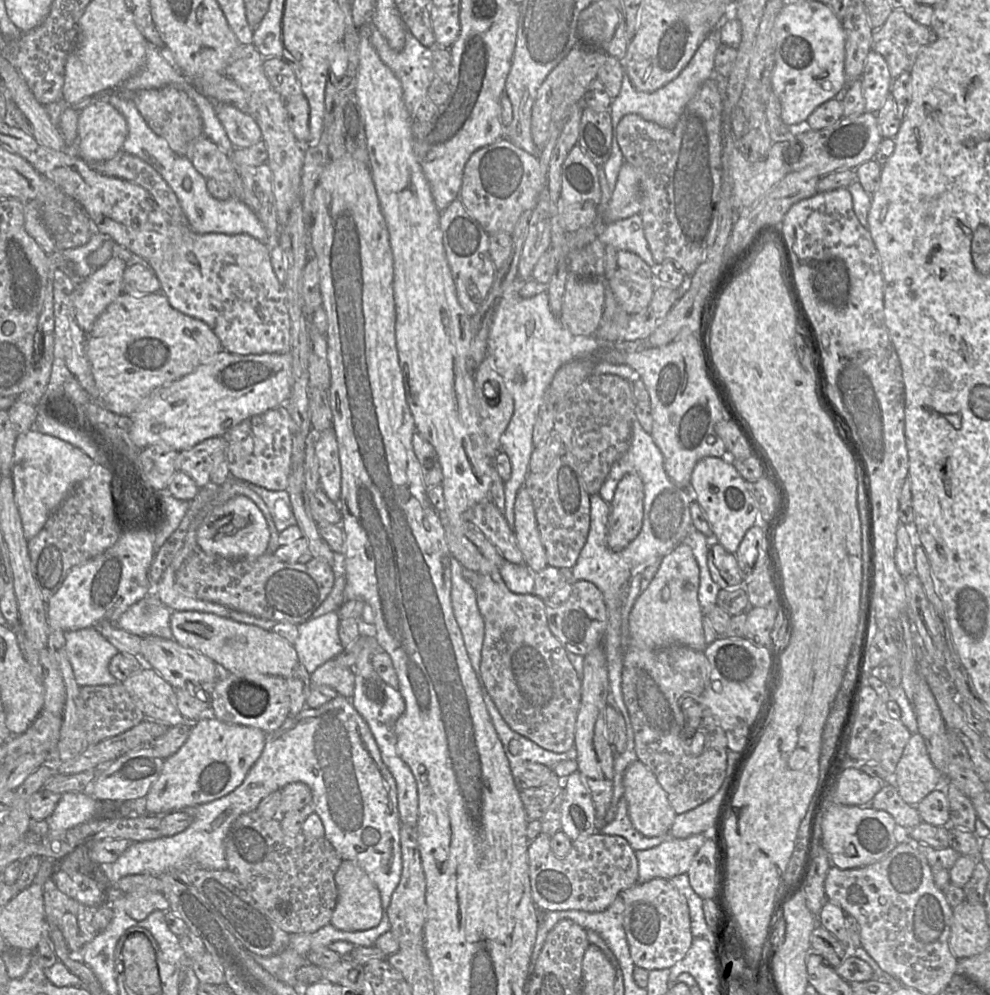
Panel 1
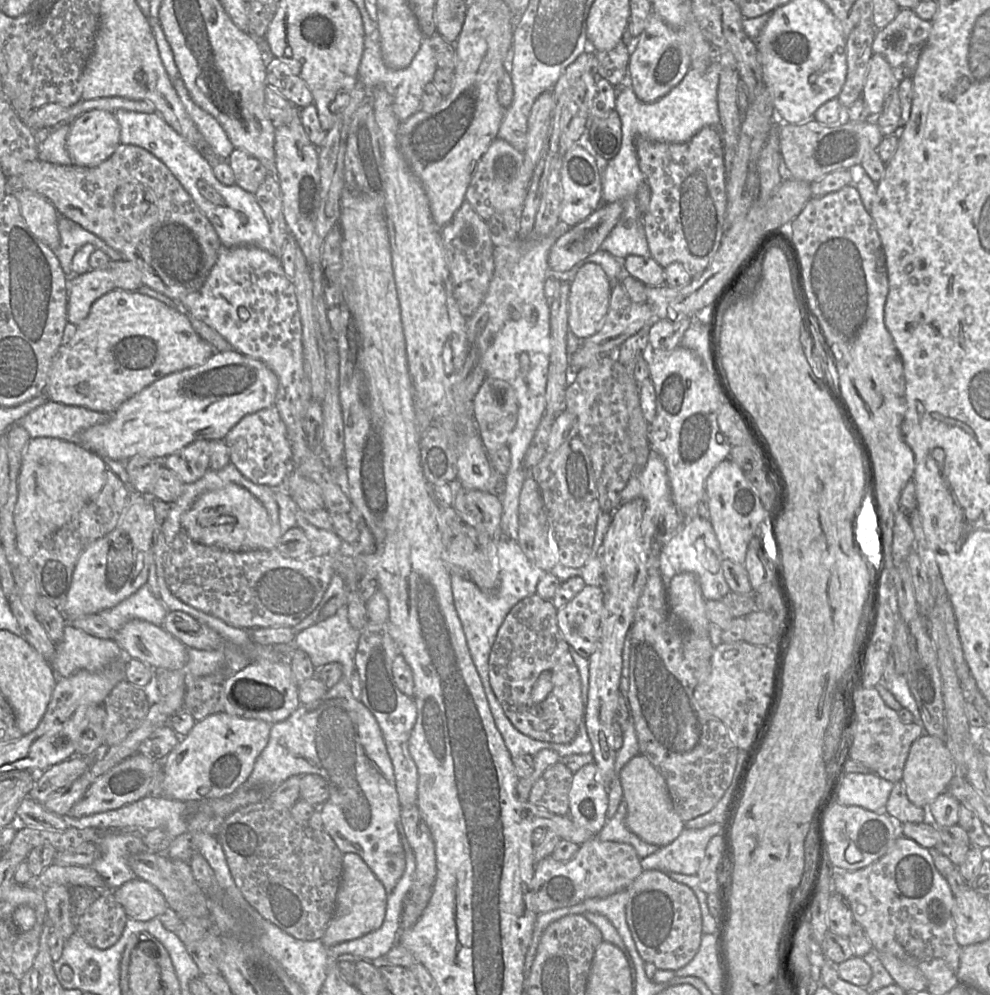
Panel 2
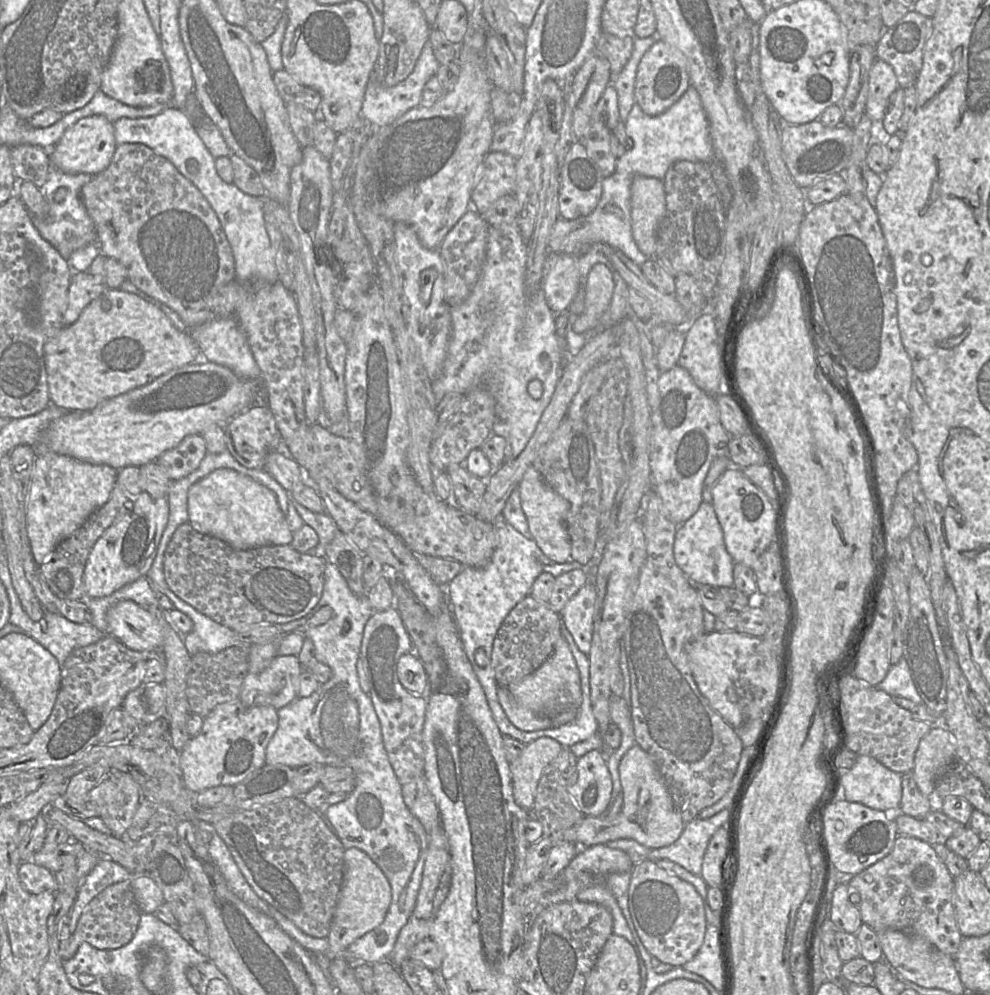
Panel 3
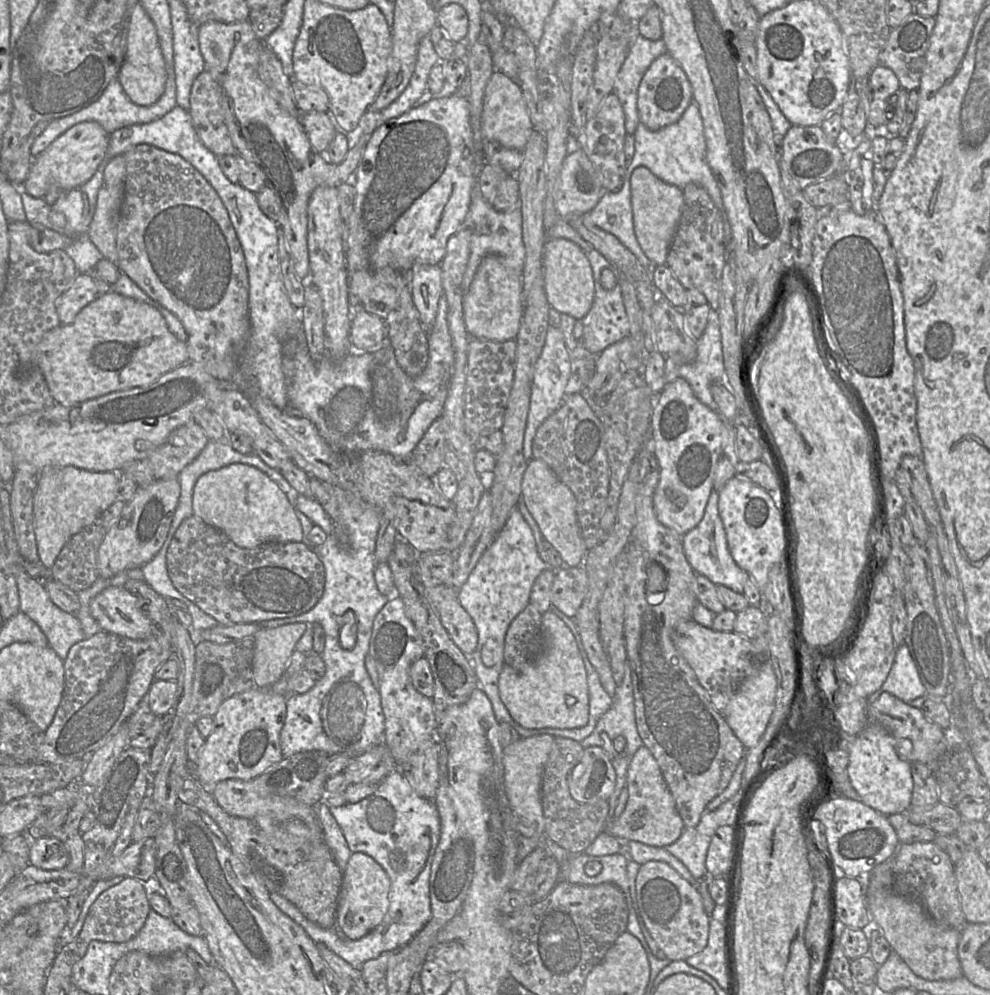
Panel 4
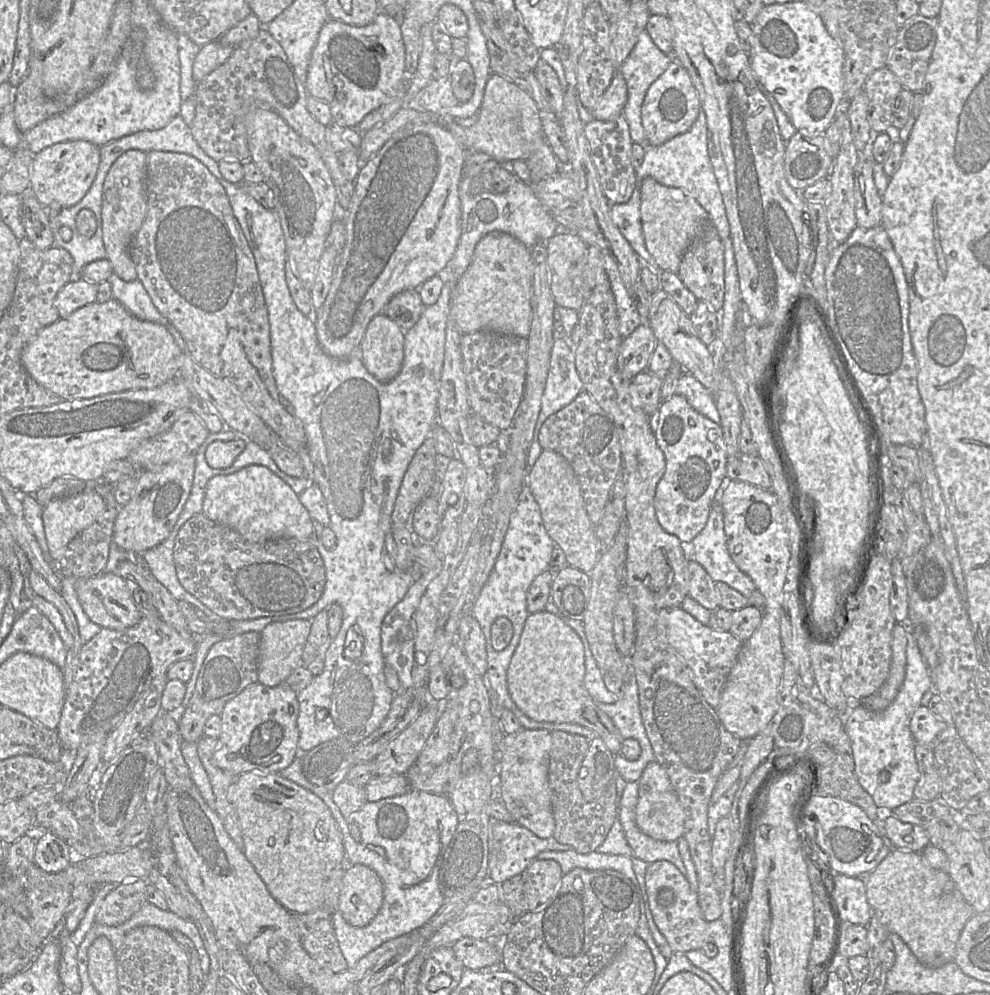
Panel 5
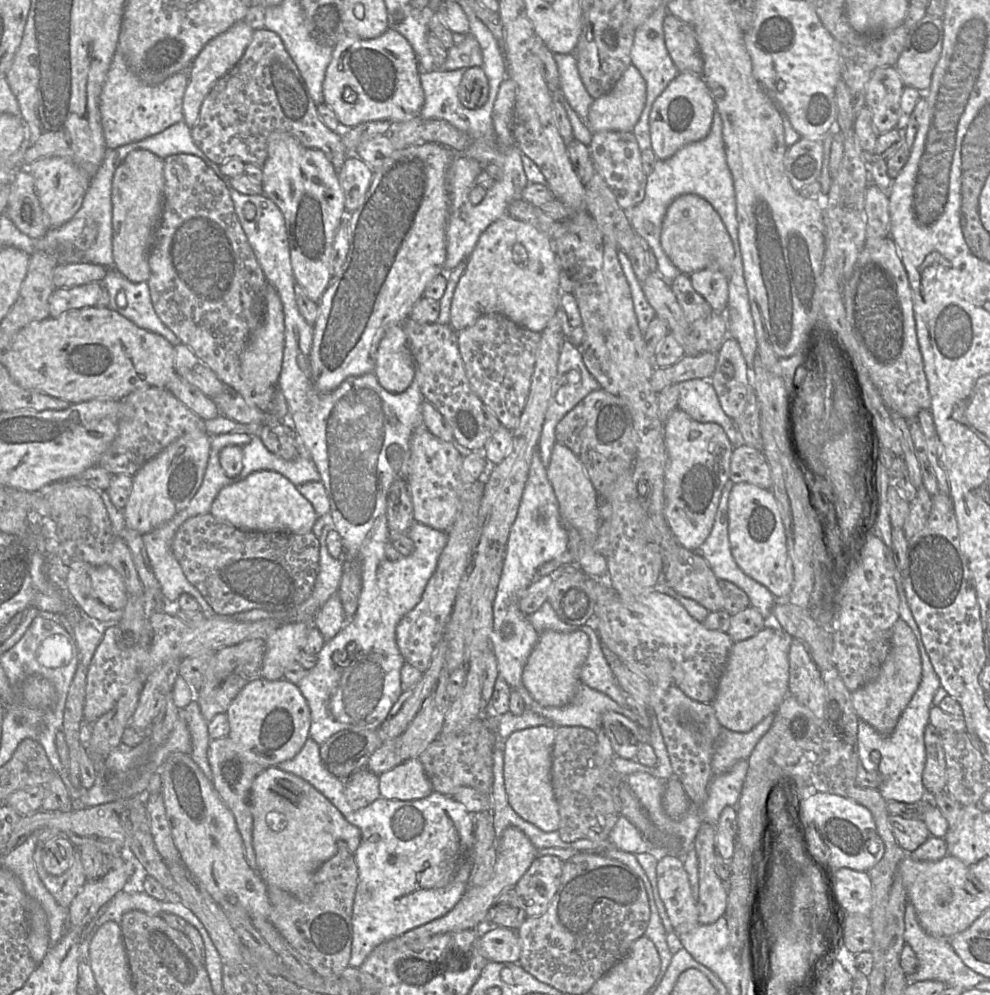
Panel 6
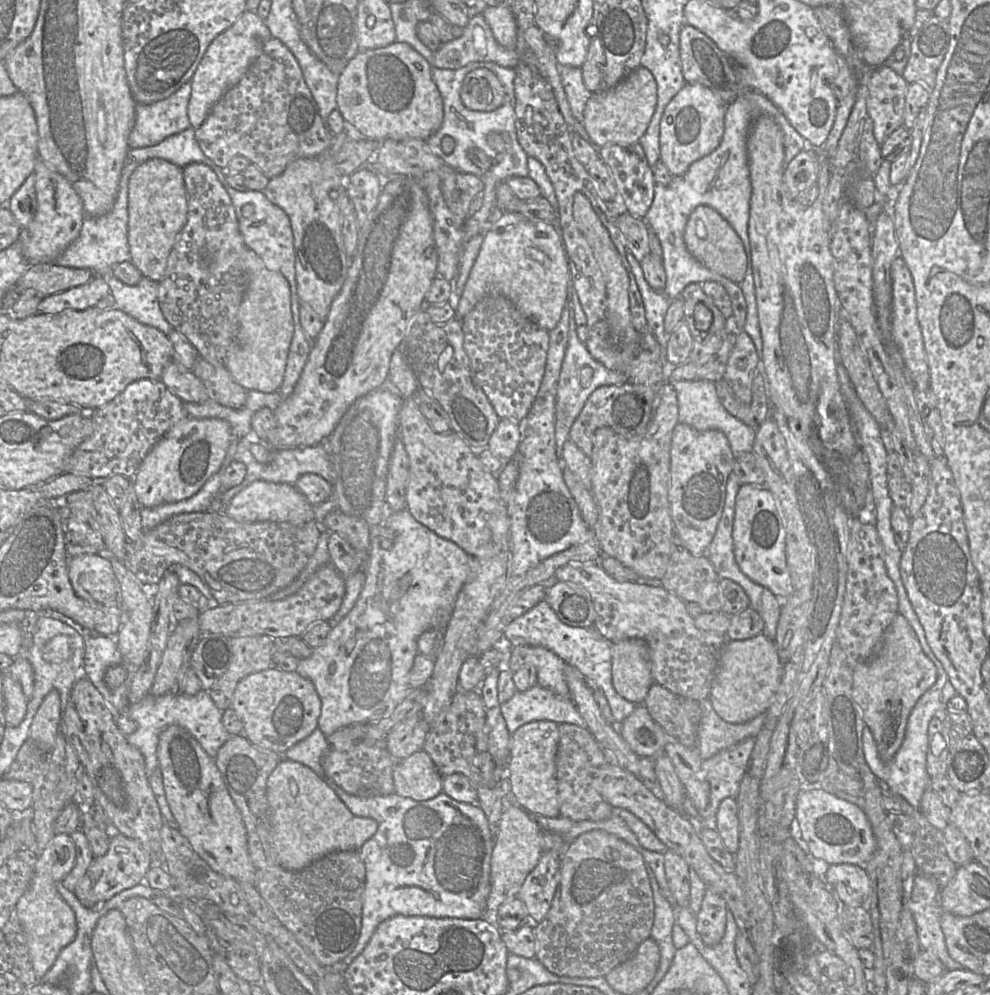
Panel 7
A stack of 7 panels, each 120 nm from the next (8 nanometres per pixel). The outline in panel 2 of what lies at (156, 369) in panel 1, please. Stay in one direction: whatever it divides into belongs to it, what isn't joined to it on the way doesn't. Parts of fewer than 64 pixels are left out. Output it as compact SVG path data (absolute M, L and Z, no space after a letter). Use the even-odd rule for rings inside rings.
M115 288L93 303L88 316L76 327L76 331L70 341L66 345L60 347L50 368L45 395L49 401L85 407L101 413L113 414L124 401L131 398L145 387L168 374L204 363L214 352L214 348L195 332L188 314L181 309L181 306L170 307L155 298L137 291L127 291Z

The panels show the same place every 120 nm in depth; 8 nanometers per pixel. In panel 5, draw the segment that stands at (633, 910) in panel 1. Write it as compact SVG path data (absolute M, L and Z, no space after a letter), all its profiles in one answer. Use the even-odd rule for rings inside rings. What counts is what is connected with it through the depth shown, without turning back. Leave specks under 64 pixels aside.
M659 860L648 865L645 874L646 894L653 920L674 953L701 949L713 958L717 947L709 943L708 922L698 904L698 895L680 870L671 862Z

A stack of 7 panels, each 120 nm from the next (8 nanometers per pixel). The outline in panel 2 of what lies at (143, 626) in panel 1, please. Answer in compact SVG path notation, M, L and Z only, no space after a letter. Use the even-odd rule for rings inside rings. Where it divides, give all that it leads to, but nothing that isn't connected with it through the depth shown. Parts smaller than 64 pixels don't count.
M147 584L117 605L98 613L112 630L119 631L128 621L140 619L163 626L168 608L150 592Z

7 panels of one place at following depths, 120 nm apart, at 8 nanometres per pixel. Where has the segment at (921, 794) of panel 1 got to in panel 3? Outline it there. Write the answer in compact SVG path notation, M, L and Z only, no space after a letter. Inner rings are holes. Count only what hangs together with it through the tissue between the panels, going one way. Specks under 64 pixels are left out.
M931 728L920 740L912 769L914 780L920 792L931 795L942 770L956 759L955 736L943 728Z

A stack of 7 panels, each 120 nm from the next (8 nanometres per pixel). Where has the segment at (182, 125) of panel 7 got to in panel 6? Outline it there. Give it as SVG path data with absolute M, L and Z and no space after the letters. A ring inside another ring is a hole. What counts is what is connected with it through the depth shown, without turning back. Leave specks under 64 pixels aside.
M118 49L113 56L99 97L99 111L108 149L138 142L163 132L183 120L183 98L189 76L180 71L157 85L143 82L128 66Z

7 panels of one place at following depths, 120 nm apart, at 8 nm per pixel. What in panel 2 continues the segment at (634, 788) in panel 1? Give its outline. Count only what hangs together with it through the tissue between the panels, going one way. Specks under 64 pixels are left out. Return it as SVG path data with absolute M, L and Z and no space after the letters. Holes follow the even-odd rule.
M639 753L622 767L619 779L623 790L623 800L627 805L625 824L628 829L645 842L660 847L673 842L685 828L685 822L676 812L660 772Z

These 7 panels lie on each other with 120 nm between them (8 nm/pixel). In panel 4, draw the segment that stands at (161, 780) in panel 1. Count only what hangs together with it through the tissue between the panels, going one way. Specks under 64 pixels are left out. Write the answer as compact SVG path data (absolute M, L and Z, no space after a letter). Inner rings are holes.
M254 686L222 702L196 762L189 764L196 780L209 789L226 779L253 780L283 760L280 732L286 717L286 700L287 696Z

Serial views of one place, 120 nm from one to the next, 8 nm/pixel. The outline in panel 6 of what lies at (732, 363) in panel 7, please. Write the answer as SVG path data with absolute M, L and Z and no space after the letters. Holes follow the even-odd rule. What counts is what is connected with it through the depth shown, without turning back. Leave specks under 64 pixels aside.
M726 338L717 354L710 382L723 411L734 421L744 411L748 400L748 367L738 342L733 338Z

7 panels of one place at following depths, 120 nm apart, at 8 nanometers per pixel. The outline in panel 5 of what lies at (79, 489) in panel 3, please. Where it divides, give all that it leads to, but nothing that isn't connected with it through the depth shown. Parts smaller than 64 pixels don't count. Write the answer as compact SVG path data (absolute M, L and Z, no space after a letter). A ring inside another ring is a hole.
M87 486L78 494L57 498L46 504L43 507L42 519L51 560L58 561L70 541L94 523L106 509L106 502L92 486Z

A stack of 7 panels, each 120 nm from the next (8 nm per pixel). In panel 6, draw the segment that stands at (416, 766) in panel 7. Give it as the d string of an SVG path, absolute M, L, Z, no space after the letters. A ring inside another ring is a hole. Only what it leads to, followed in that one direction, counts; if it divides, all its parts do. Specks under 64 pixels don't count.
M418 758L404 761L379 775L379 793L385 799L417 800L433 791Z

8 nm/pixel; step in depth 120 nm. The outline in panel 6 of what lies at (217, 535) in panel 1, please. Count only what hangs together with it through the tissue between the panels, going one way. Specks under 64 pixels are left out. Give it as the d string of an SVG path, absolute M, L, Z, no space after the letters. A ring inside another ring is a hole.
M269 470L252 472L243 480L222 488L211 505L210 514L240 530L264 533L284 532L305 534L311 532L315 521L317 520L317 515L313 506L299 493L296 486L282 474Z

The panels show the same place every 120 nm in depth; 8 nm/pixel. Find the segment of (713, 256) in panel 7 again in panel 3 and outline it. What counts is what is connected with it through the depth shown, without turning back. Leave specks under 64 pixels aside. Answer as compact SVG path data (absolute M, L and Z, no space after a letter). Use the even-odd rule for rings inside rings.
M634 176L630 187L631 230L638 249L649 258L656 252L656 232L666 212L663 180Z

